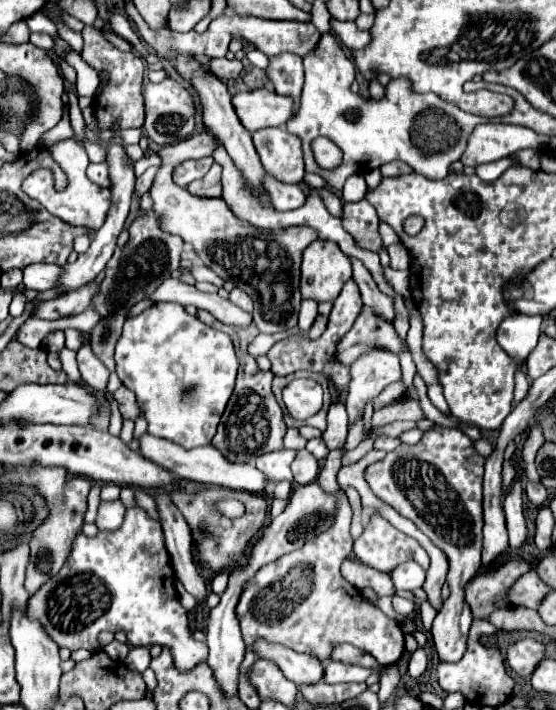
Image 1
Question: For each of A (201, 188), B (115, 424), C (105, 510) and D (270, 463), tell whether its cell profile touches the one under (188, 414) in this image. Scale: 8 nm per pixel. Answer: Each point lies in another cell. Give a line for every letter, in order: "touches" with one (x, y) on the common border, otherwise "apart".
A: apart
B: apart
C: apart
D: apart

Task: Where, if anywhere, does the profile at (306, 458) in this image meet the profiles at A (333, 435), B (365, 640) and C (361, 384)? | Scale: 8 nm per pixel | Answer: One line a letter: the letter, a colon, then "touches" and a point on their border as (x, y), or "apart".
A: apart
B: touches (318, 471)
C: apart

